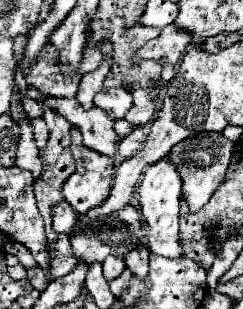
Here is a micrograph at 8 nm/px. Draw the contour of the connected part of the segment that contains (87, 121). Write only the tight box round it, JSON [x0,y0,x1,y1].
[26,86,118,158]

